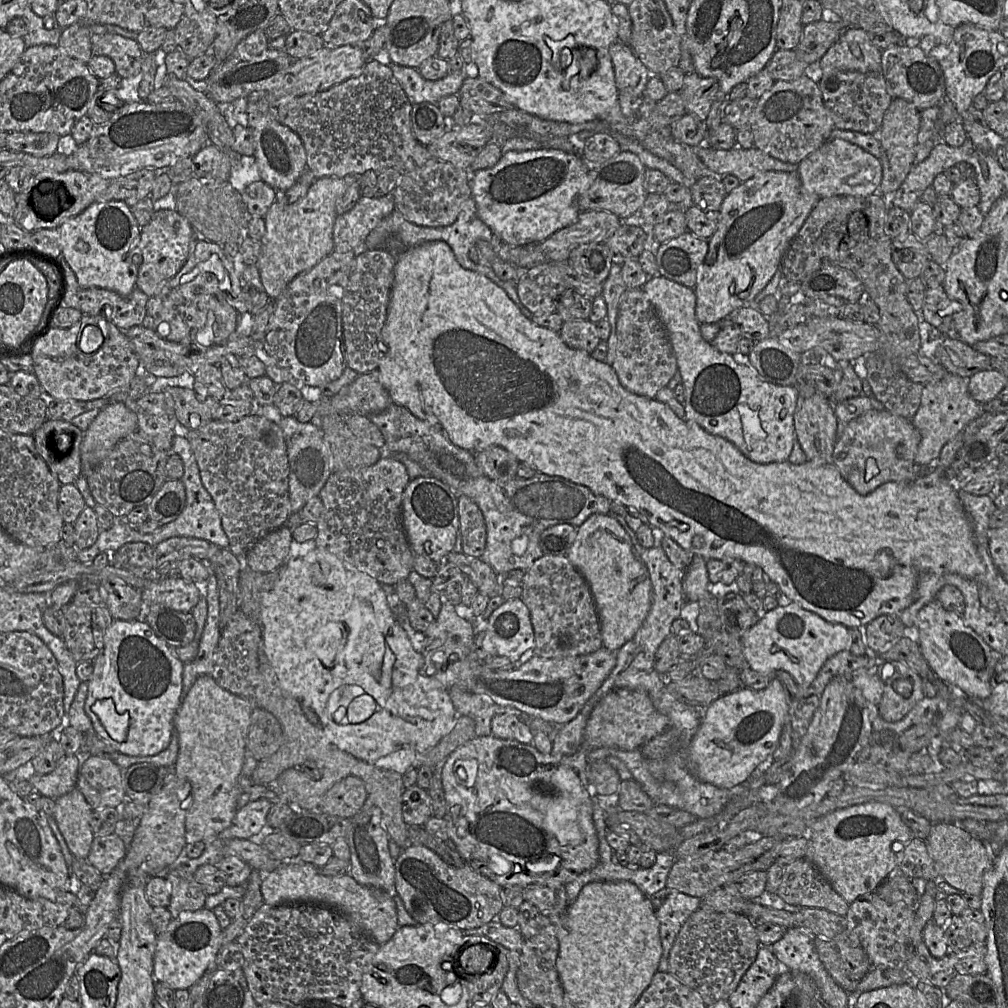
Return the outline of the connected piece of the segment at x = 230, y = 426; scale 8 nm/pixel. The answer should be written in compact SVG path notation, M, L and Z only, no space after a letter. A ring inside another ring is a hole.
M251 413L236 422L213 419L196 429L189 429L186 439L198 464L201 482L220 514L222 528L229 540L227 549L237 558L243 558L268 532L286 525L292 514L289 501L289 462L283 432L274 421Z

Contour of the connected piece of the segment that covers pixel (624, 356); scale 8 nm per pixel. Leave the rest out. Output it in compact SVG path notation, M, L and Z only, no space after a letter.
M627 288L621 295L616 321L616 357L612 368L620 384L629 392L655 398L678 371L668 335L642 288Z

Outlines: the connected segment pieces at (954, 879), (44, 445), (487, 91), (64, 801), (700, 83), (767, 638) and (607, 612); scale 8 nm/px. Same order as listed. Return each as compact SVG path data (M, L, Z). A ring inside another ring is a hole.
M933 823L925 842L941 880L965 893L981 895L985 874L992 866L991 852L985 843L955 823Z
M47 419L33 434L37 452L61 485L74 484L81 475L83 433L71 422Z
M479 77L466 78L458 96L464 109L479 116L491 116L515 109L501 90Z
M77 787L55 800L54 818L74 858L85 859L89 855L94 838L92 812Z
M685 73L683 86L679 91L687 114L705 122L712 104L719 92L715 78L703 77L698 73Z
M792 601L788 606L778 606L776 609L766 612L740 640L743 645L747 667L760 674L787 672L795 680L799 690L803 692L811 686L818 672L829 658L840 651L849 650L849 631L848 627L842 624L830 623Z
M592 514L577 528L566 557L589 586L603 647L617 652L635 635L651 607L652 584L645 564L627 532L608 514Z

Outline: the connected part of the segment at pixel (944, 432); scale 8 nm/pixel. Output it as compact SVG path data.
M947 373L940 381L923 384L921 403L911 420L921 436L915 455L917 465L932 466L944 445L962 432L967 424L983 414L982 405L975 401L968 391L968 381L969 378Z

